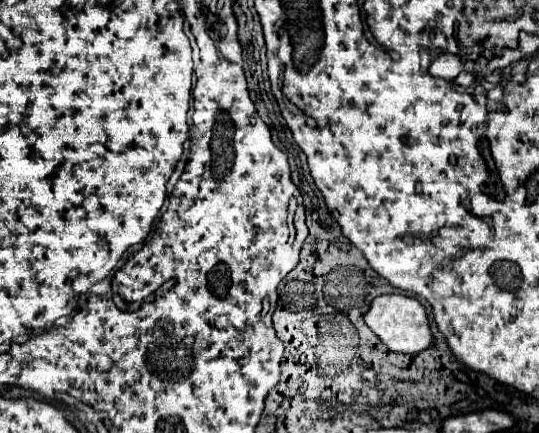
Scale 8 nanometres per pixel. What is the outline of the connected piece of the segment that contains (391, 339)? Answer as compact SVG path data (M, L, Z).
M379 295L371 301L365 313L365 325L395 353L419 353L431 343L431 331L427 325L425 307L407 295Z

